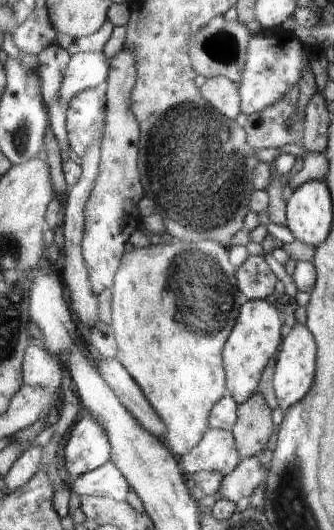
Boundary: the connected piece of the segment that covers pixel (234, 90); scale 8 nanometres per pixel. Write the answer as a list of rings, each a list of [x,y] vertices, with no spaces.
[[[211,77],[202,84],[202,94],[216,108],[216,112],[224,114],[226,120],[234,121],[240,113],[241,99],[237,84],[225,77]]]

